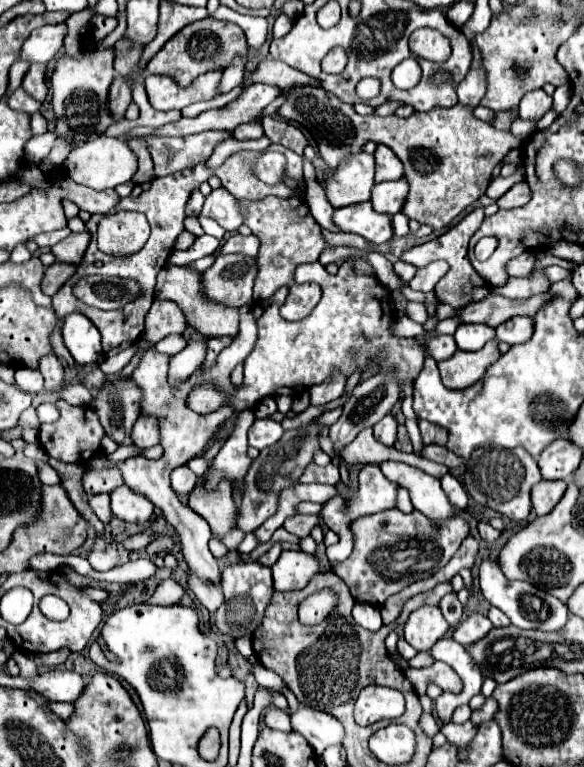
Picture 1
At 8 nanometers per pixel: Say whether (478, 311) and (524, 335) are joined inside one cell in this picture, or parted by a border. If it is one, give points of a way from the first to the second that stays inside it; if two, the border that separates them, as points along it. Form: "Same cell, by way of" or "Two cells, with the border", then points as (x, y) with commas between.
Two cells, with the border (495, 328), (497, 328), (499, 324), (502, 324), (503, 322), (509, 320), (509, 318), (514, 318), (520, 315), (533, 317)

